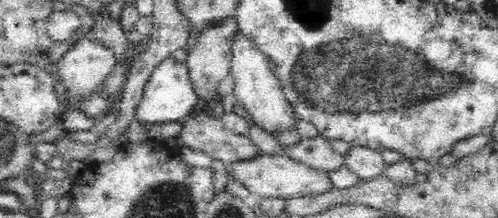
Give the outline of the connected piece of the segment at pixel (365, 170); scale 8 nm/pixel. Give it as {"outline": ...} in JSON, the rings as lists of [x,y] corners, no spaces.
{"outline":[[[352,146],[346,161],[351,172],[361,180],[371,180],[383,175],[387,167],[383,152],[363,146]]]}

